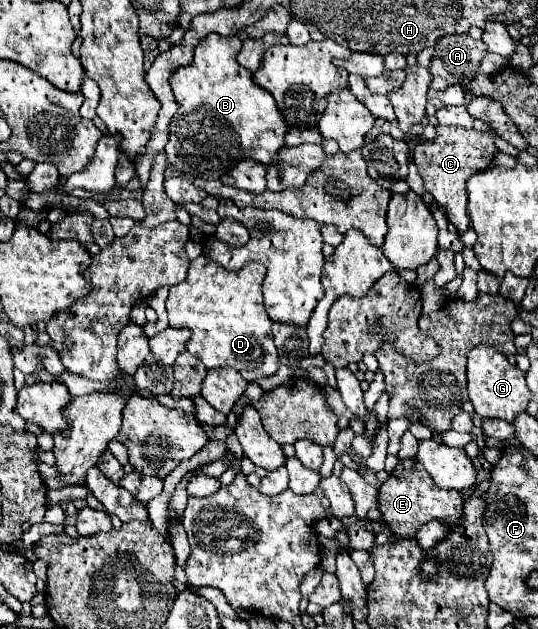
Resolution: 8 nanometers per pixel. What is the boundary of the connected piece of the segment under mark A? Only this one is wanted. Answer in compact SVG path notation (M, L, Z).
M468 34L441 38L435 44L435 52L431 56L431 88L445 90L447 86L461 86L461 82L471 80L479 70L479 62L485 50L487 46L483 42L475 42Z

